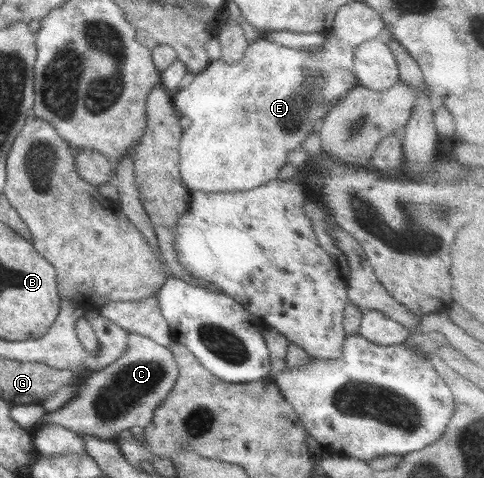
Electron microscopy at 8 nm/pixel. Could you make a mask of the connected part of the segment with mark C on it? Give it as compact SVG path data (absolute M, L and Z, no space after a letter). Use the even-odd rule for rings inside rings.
M128 331L125 352L101 370L87 374L79 381L78 393L61 408L46 412L38 428L56 424L77 435L112 439L118 444L121 431L129 431L135 426L145 428L152 422L155 408L168 397L178 376L177 361L168 347Z

